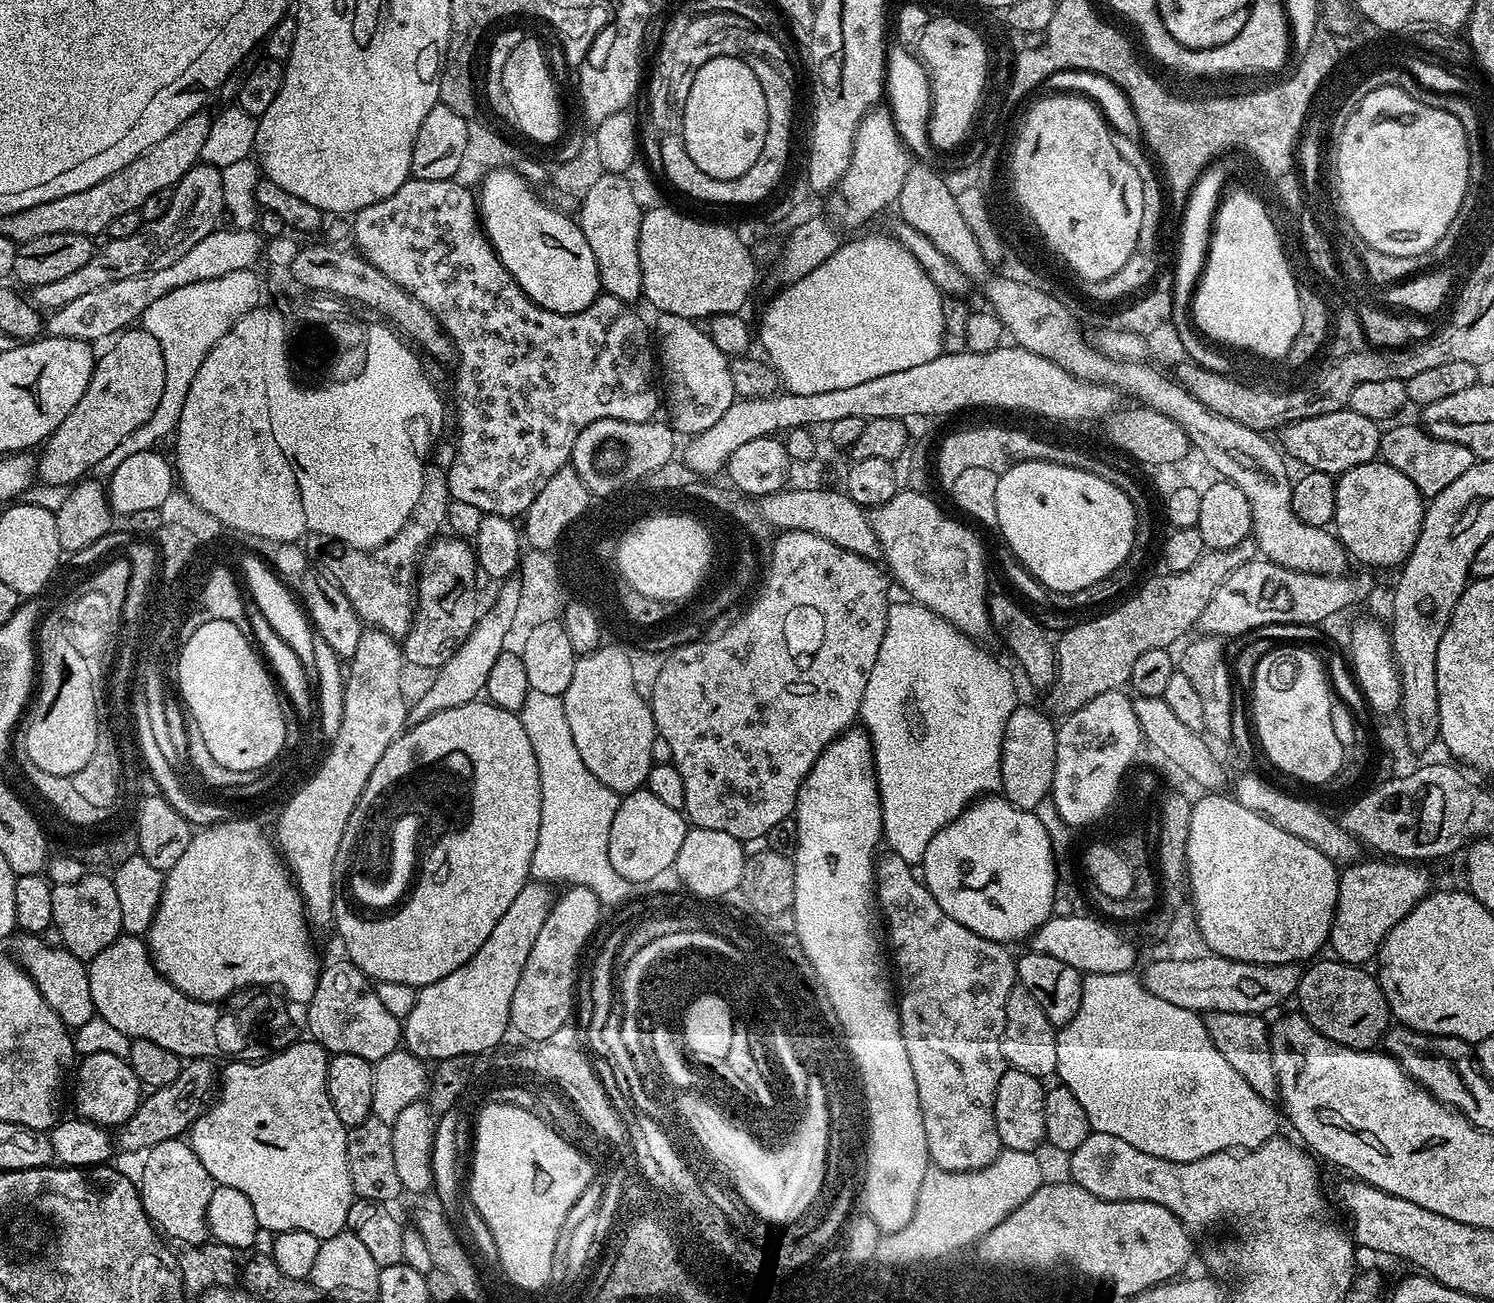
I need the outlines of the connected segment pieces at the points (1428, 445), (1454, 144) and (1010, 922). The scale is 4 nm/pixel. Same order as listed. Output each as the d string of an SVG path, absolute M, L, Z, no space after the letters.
M1419 423L1396 424L1393 428L1385 427L1380 434L1379 459L1385 464L1394 466L1394 470L1402 470L1414 486L1418 486L1420 495L1425 498L1437 496L1450 482L1462 478L1470 466L1477 462L1476 455L1466 446L1458 446L1458 442L1446 442L1442 438L1434 438L1430 433L1424 431Z
M1384 85L1381 88L1370 91L1358 102L1356 108L1350 114L1338 142L1340 164L1338 165L1337 188L1340 191L1339 204L1344 220L1348 222L1350 228L1356 232L1361 241L1365 240L1363 243L1367 247L1382 250L1382 254L1417 256L1424 251L1430 250L1446 234L1446 230L1449 229L1450 224L1454 221L1454 216L1458 214L1462 200L1466 196L1468 171L1470 170L1470 154L1467 150L1467 140L1466 130L1462 130L1462 122L1458 122L1458 118L1454 118L1454 114L1450 114L1441 108L1430 106L1426 102L1420 102L1412 96L1411 92L1394 85Z
M989 794L972 801L962 814L958 814L958 818L954 818L945 828L938 830L938 834L934 834L934 838L930 838L930 846L926 846L923 862L926 868L924 885L930 890L934 902L938 902L938 906L942 906L942 910L946 910L946 914L950 914L950 918L954 918L954 922L966 926L966 930L974 930L974 934L978 934L982 938L1008 946L1011 945L1011 940L1020 940L1023 936L1024 939L1031 937L1032 933L1039 930L1048 921L1049 916L1053 915L1055 892L1058 885L1056 860L1052 857L1054 855L1052 839L1048 836L1043 819L1036 815L1035 811L1027 812L1014 806L1009 800L1004 799L1003 795Z

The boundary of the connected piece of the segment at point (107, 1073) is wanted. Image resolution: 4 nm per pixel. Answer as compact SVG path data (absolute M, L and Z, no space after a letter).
M90 1054L79 1061L76 1072L76 1112L81 1120L101 1126L126 1123L138 1110L142 1099L142 1085L127 1059L114 1054Z

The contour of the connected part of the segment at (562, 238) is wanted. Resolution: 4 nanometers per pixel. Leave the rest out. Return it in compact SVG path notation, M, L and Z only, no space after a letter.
M496 166L478 184L478 207L480 222L492 249L498 254L502 266L518 282L518 286L535 304L558 314L574 314L586 310L601 295L598 262L594 262L594 250L590 250L590 242L586 242L586 234L582 234L579 223L572 220L564 212L543 204L532 193L533 185L514 172L508 166Z

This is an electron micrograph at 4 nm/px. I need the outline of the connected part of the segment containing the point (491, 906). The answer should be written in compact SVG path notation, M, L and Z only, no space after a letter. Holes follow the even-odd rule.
M465 706L439 712L427 724L411 725L400 733L397 740L390 742L390 746L386 746L386 754L368 779L367 791L380 792L388 780L404 776L404 772L412 768L412 760L436 760L436 756L444 756L444 752L452 752L452 748L464 748L464 768L424 768L420 776L415 776L414 782L428 781L432 786L438 782L448 784L453 791L448 796L448 804L455 799L472 800L472 824L468 824L468 832L460 832L460 836L448 836L448 832L444 832L444 828L448 828L448 812L453 812L448 804L437 806L429 825L423 828L425 836L415 845L414 851L424 852L424 856L432 852L432 860L428 860L428 868L424 868L424 880L420 880L416 900L412 900L412 904L408 904L408 908L392 920L380 921L380 924L358 924L360 928L372 928L372 932L380 938L346 938L342 945L347 959L373 982L398 982L419 990L446 978L446 974L458 970L458 966L465 964L482 942L490 938L490 930L498 926L498 918L506 914L506 906L514 902L514 898L518 898L518 890L529 883L530 862L534 858L534 846L538 842L542 822L538 758L534 758L534 746L530 746L526 728L515 711L496 708L496 716L472 717L472 710ZM436 836L444 836L444 844L440 844L440 848L432 848L432 838Z

